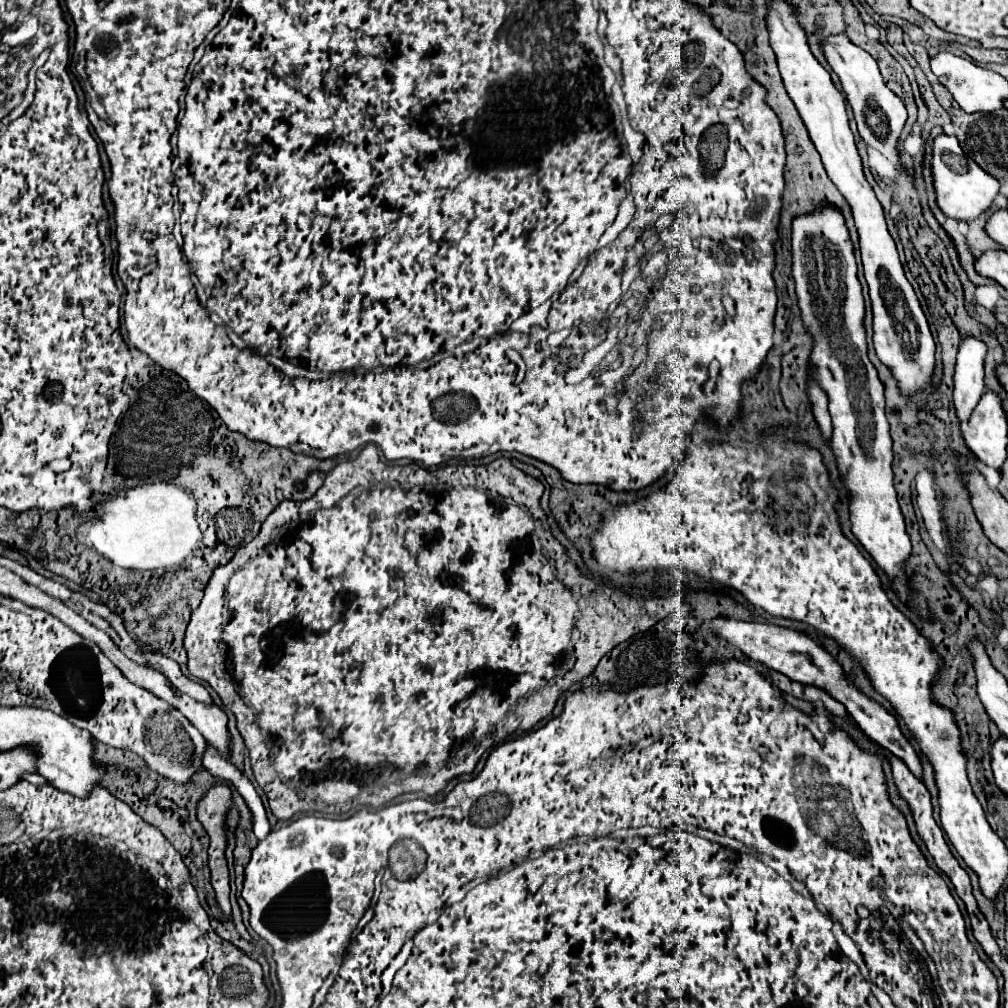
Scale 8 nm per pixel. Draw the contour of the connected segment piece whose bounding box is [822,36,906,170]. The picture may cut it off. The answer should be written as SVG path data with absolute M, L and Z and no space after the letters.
M828 36L822 42L822 52L832 66L832 70L838 74L844 96L848 104L852 106L860 138L866 142L866 146L876 148L882 152L898 170L904 170L904 164L900 160L898 152L898 140L902 134L902 128L906 124L906 106L902 100L884 84L882 74L878 70L878 64L874 58L870 58L868 52L854 46L848 36Z

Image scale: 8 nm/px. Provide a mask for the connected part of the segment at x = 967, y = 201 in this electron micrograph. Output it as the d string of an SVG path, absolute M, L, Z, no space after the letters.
M942 134L934 140L932 172L934 172L934 186L936 186L936 202L940 210L954 220L970 222L980 218L992 206L1000 190L1000 182L996 182L996 178L992 178L986 170L976 166L976 162L972 162L972 158L964 154L956 136Z

